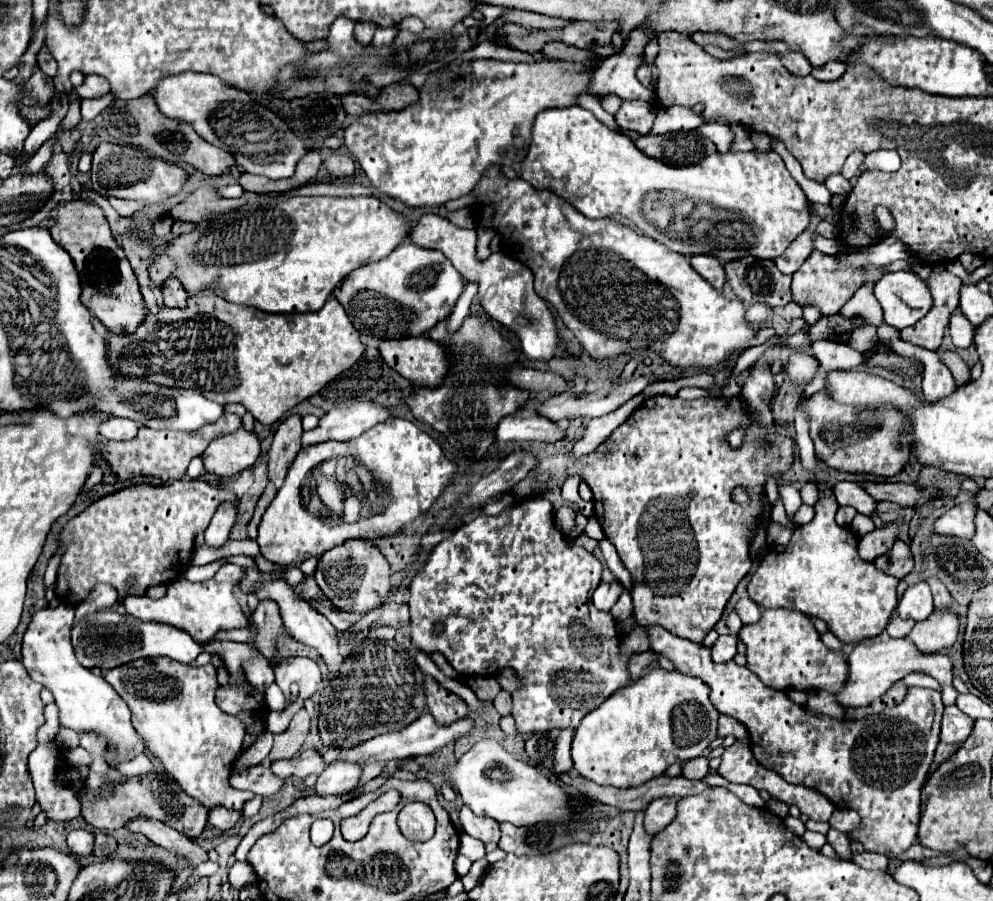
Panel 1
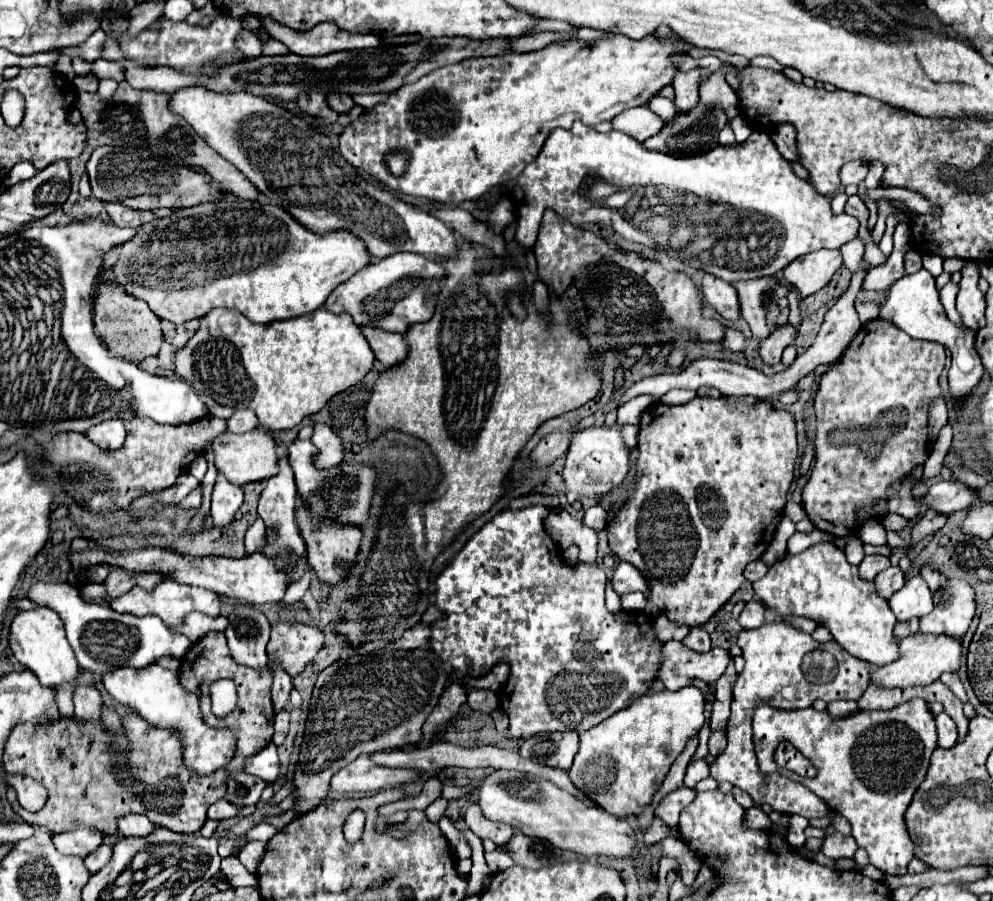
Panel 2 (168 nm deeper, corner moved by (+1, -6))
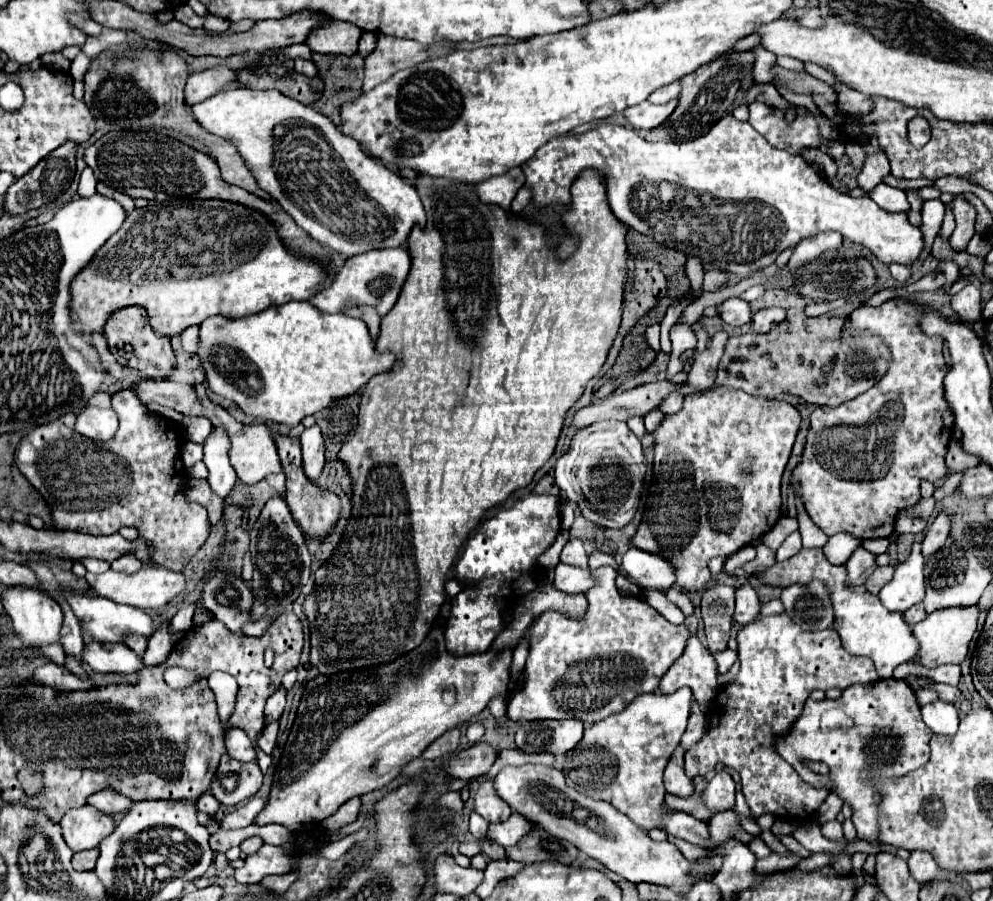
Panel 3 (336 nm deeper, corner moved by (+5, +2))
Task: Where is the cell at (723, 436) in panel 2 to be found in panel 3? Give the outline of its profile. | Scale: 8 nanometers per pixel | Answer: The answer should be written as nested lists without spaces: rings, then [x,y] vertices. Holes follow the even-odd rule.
[[[718,387],[716,391],[688,395],[684,407],[676,415],[666,415],[662,425],[654,431],[654,475],[660,497],[658,507],[644,513],[644,521],[632,539],[634,547],[662,555],[674,563],[678,577],[676,585],[682,591],[700,591],[708,587],[712,579],[708,561],[712,557],[740,551],[754,539],[766,535],[780,519],[780,479],[800,421],[798,409],[790,403],[752,397],[744,391]]]

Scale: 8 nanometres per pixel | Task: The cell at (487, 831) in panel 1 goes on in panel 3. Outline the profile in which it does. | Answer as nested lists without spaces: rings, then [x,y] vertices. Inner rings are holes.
[[[484,781],[474,797],[474,811],[480,813],[488,823],[506,821],[512,813],[510,805],[506,805],[502,799],[498,799],[498,793],[494,791],[492,781]]]

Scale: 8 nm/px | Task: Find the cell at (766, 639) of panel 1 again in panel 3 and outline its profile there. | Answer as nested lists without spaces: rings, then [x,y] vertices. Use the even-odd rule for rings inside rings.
[[[786,613],[756,619],[746,627],[742,627],[738,633],[738,657],[740,657],[740,673],[736,675],[734,681],[722,687],[716,697],[720,717],[712,717],[708,721],[708,729],[702,735],[702,739],[686,751],[686,775],[694,779],[700,773],[714,771],[718,763],[724,763],[728,769],[740,773],[744,797],[754,819],[758,819],[764,813],[772,813],[776,817],[792,817],[808,821],[824,803],[828,791],[826,787],[820,789],[810,787],[800,775],[796,775],[792,765],[786,763],[774,751],[774,739],[790,731],[792,721],[798,719],[806,699],[814,689],[830,689],[830,687],[846,689],[854,683],[872,683],[878,679],[874,663],[872,659],[866,657],[848,655],[840,643],[840,635],[834,629],[802,631],[802,627],[798,627]]]

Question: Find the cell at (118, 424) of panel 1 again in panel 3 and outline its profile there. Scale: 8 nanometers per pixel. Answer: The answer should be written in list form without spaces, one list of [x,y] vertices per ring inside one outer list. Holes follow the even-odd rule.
[[[88,407],[78,413],[74,429],[94,441],[108,441],[114,437],[118,429],[118,417],[112,409],[98,409]]]

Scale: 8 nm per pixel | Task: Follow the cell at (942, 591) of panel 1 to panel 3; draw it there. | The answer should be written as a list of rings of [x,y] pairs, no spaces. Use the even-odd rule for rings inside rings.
[[[942,511],[934,519],[934,523],[928,527],[926,539],[922,541],[922,555],[930,557],[936,549],[940,549],[942,543],[946,541],[946,537],[948,537],[948,533],[950,533],[950,513]]]

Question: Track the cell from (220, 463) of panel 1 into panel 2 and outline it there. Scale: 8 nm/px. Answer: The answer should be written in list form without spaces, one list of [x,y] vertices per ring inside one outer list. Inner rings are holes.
[[[262,427],[252,429],[248,433],[240,433],[240,435],[226,431],[226,433],[222,433],[214,439],[212,449],[214,467],[218,469],[218,473],[222,473],[234,485],[262,481],[262,479],[268,479],[268,477],[276,475],[276,471],[278,471],[278,467],[276,467],[278,455],[276,455],[274,437],[270,435],[270,431],[266,431]]]

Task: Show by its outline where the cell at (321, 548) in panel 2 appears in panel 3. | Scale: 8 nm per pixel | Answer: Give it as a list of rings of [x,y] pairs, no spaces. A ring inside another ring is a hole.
[[[276,435],[274,437],[276,445],[278,445],[278,455],[282,465],[286,467],[286,503],[292,511],[292,517],[296,519],[298,527],[310,535],[310,537],[326,537],[328,531],[334,527],[334,523],[338,521],[340,515],[340,499],[330,493],[330,491],[322,491],[318,489],[312,481],[306,479],[304,469],[302,469],[302,457],[300,457],[300,441],[298,439],[290,439],[284,435]]]

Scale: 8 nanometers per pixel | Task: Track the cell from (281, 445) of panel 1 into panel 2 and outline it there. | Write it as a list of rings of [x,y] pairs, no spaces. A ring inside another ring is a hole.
[[[282,455],[278,459],[278,475],[264,481],[264,489],[262,489],[260,503],[258,503],[258,515],[266,523],[268,547],[264,549],[264,553],[280,557],[280,563],[284,563],[286,571],[290,573],[290,583],[300,579],[304,575],[306,567],[308,567],[308,563],[306,563],[306,545],[304,545],[304,539],[298,533],[298,525],[296,525],[296,519],[294,519],[296,497],[298,497],[298,493],[296,493],[296,485],[294,485],[294,473],[292,473],[286,457]]]

